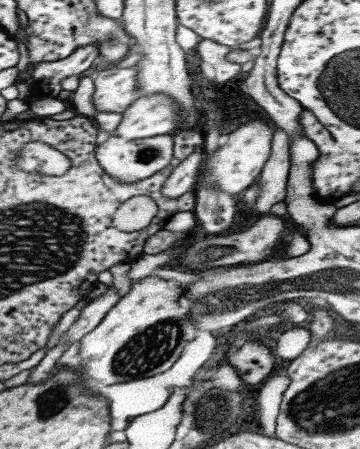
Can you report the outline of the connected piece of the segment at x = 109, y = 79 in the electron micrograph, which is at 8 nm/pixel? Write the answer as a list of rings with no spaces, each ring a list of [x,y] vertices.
[[[137,68],[103,69],[92,74],[91,104],[98,112],[122,112],[138,97],[136,94]]]

